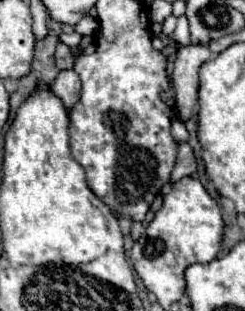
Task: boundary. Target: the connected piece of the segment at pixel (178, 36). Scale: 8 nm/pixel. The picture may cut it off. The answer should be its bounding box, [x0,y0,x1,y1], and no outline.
[172,16,190,46]

